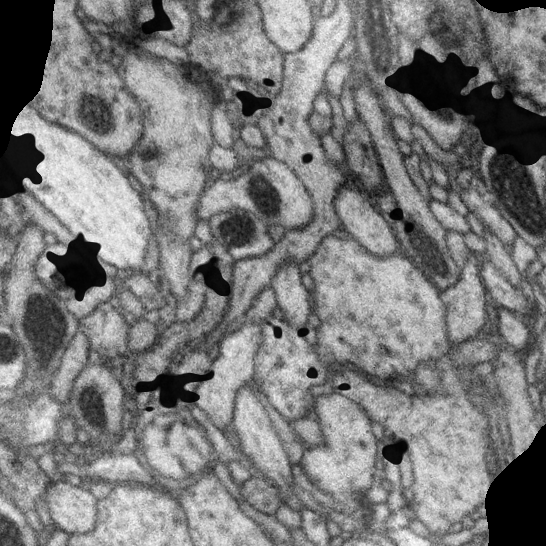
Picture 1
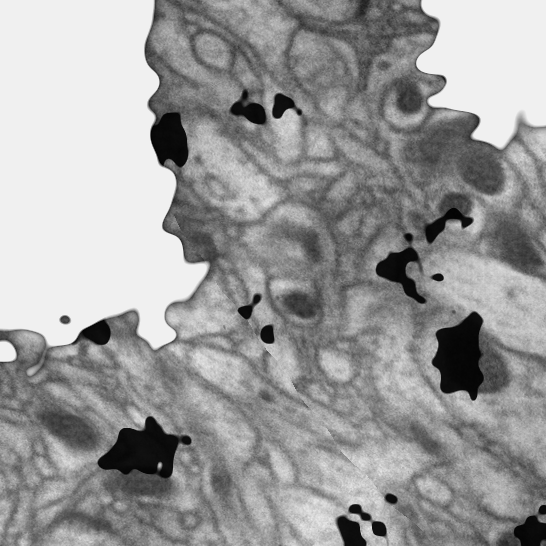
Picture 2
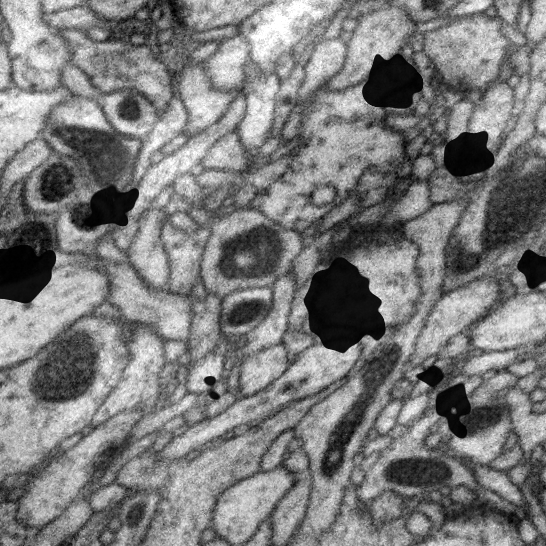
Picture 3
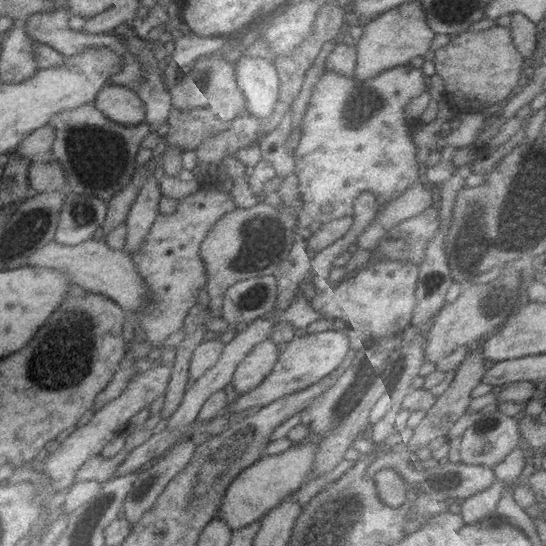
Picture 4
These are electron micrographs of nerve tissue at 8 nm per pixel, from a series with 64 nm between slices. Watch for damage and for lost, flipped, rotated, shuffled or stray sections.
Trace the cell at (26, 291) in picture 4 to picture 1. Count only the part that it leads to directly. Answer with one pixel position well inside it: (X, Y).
(81, 187)

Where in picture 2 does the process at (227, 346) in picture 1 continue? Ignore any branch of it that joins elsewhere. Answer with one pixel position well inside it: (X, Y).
(285, 125)

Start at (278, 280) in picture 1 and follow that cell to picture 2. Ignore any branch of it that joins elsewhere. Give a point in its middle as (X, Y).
(254, 278)

